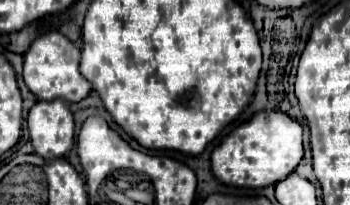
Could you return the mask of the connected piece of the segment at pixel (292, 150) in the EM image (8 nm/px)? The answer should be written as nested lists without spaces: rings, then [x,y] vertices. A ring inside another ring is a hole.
[[[265,110],[265,112],[257,112],[249,122],[245,122],[237,130],[233,130],[223,140],[223,144],[213,150],[211,168],[213,168],[215,178],[227,186],[265,188],[265,186],[273,186],[273,184],[285,180],[297,168],[301,158],[303,158],[303,130],[301,130],[299,122],[295,122],[293,118],[289,118],[287,114],[283,114],[279,110]]]

